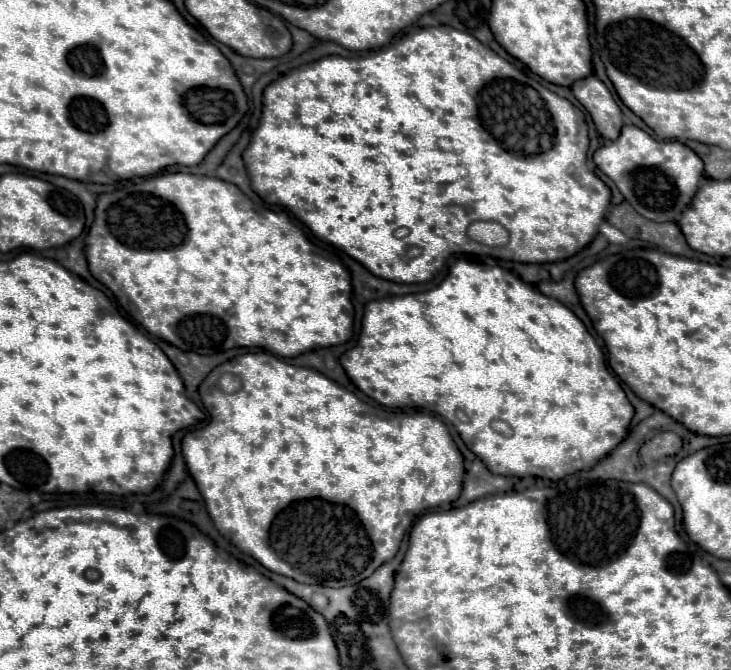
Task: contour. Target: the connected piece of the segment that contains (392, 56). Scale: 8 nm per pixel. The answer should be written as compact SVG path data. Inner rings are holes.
M428 26L406 34L404 38L398 38L386 48L386 52L382 48L358 58L326 56L268 84L264 90L260 126L254 130L250 146L244 150L242 156L246 162L246 170L250 174L252 190L258 192L258 196L264 202L286 206L300 222L304 222L312 230L316 238L344 250L348 256L364 264L374 276L396 283L404 282L397 284L419 284L434 279L439 284L440 273L445 273L445 277L448 274L448 258L460 254L492 256L498 260L536 264L566 260L582 248L586 248L598 234L598 224L602 224L612 198L610 188L586 166L588 142L590 140L586 118L582 110L576 108L572 102L544 88L532 76L520 72L514 64L500 58L492 48L484 46L472 34L456 30L452 26ZM476 220L492 220L502 224L510 232L508 246L490 248L486 244L472 242L466 230ZM398 228L406 228L408 236L398 238L394 234Z

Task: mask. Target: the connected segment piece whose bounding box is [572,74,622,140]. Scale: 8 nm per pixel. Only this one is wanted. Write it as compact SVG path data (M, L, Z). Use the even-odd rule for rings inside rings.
M592 74L582 80L576 80L572 84L572 92L578 102L590 112L598 132L604 138L616 140L622 130L622 112L604 82Z

